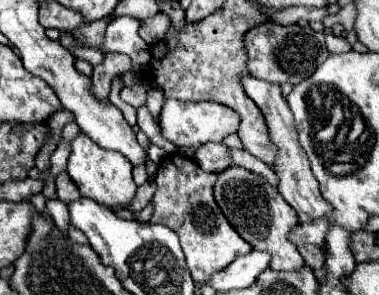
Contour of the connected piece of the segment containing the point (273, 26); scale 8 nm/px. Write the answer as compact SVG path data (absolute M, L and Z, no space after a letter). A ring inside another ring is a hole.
M261 23L253 29L249 29L243 37L243 45L247 49L247 69L251 75L257 75L259 79L271 81L271 83L301 83L313 71L329 57L325 49L325 35L323 31L313 31L311 27L301 27L301 25L279 25L279 23ZM265 35L267 41L257 41L257 37Z

